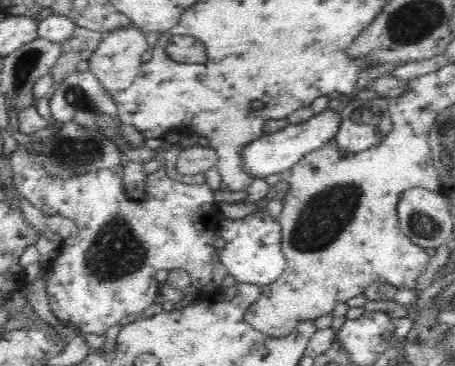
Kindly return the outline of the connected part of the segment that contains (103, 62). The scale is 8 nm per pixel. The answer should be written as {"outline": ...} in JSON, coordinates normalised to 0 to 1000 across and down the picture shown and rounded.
{"outline":[[[292,63],[264,74],[264,79],[251,79],[226,96],[209,145],[196,156],[196,194],[215,213],[220,232],[242,260],[253,262],[259,249],[273,249],[286,238],[288,227],[295,227],[314,169],[312,148],[325,128],[319,90],[312,90]]]}

